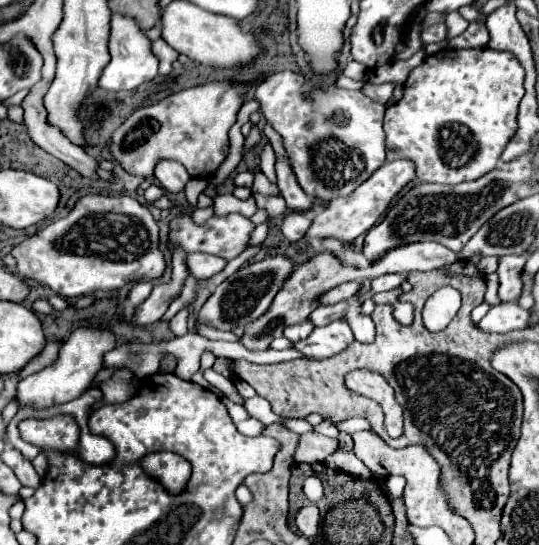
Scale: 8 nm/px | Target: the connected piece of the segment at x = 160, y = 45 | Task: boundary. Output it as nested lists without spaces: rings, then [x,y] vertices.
[[[158,39],[152,43],[152,51],[156,51],[156,57],[160,59],[160,75],[172,71],[172,63],[178,59],[178,51],[174,51],[164,39]]]

